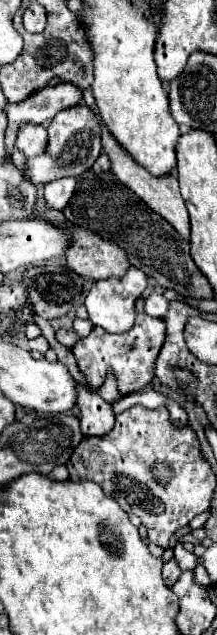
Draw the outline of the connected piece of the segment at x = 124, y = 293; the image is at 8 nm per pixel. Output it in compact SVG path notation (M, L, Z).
M129 267L129 271L115 279L103 279L95 281L89 295L85 297L85 307L89 311L89 321L93 325L103 327L107 333L123 333L129 331L135 325L135 299L141 297L141 293L147 287L147 275L139 271L137 267Z

